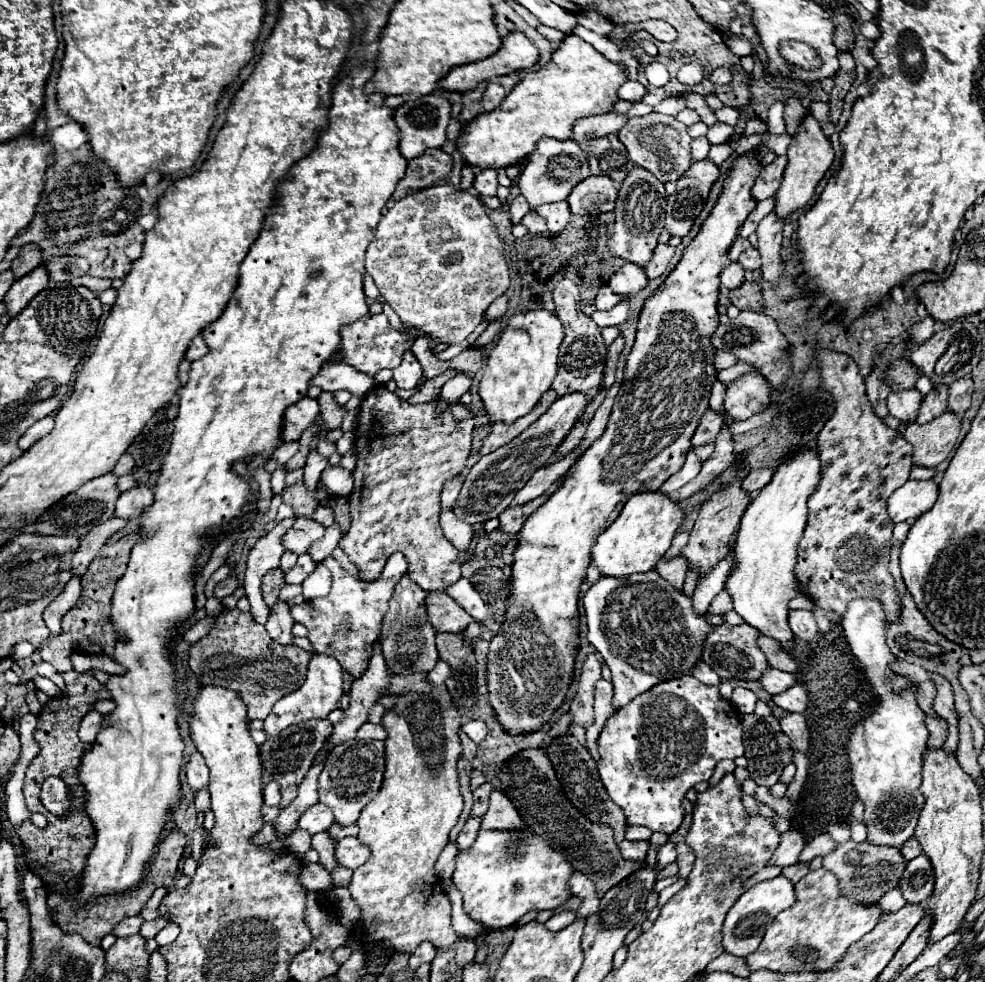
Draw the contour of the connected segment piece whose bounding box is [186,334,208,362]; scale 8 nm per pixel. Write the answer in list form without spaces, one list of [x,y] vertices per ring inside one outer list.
[[[198,334],[194,340],[192,340],[192,344],[190,344],[190,348],[188,348],[188,352],[186,352],[186,360],[198,360],[200,356],[204,356],[206,354],[206,350],[208,350],[208,346],[204,344],[204,340],[202,340],[202,336]]]

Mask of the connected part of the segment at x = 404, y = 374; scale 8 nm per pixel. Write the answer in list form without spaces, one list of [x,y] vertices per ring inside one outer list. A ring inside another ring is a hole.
[[[410,350],[404,352],[402,364],[392,372],[394,372],[394,380],[396,380],[398,388],[416,388],[422,380],[422,368]]]

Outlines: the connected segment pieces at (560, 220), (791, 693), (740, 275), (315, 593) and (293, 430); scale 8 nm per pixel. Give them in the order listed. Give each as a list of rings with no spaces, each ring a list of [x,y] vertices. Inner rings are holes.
[[[552,202],[552,204],[544,204],[540,208],[536,208],[536,212],[548,222],[548,232],[556,234],[560,230],[566,228],[568,220],[570,220],[570,206],[566,202]]]
[[[796,684],[788,688],[788,692],[774,696],[774,702],[786,712],[804,712],[808,706],[808,690],[802,684]]]
[[[732,262],[728,268],[722,270],[722,274],[720,274],[720,282],[722,282],[722,286],[728,288],[728,290],[736,290],[736,288],[740,288],[742,282],[744,282],[744,268],[740,268],[740,264]]]
[[[320,564],[318,570],[302,582],[302,596],[304,596],[306,600],[314,600],[314,598],[326,596],[326,594],[330,592],[330,584],[332,584],[330,570]]]
[[[304,398],[298,400],[292,408],[288,408],[284,416],[284,438],[286,442],[298,440],[300,434],[314,424],[314,420],[320,414],[320,404],[316,398]]]

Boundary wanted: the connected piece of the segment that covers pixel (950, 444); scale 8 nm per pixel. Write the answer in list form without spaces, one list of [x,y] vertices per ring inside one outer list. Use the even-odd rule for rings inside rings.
[[[944,412],[930,424],[912,422],[904,438],[914,446],[914,464],[936,468],[952,452],[960,434],[960,418],[954,412]]]

